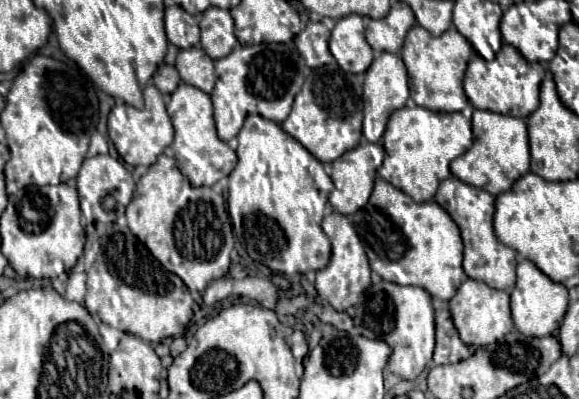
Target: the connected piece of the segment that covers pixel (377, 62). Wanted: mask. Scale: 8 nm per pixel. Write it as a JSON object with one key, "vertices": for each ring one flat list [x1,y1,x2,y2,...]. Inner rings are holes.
{"vertices":[[381,52,373,60,371,68,365,74,365,84,363,84,363,136,369,142,379,142,383,132,385,132,385,124,387,124,389,116,397,108,403,108,407,98,409,98,409,82,407,82,407,70,405,70,403,60,397,54]]}

